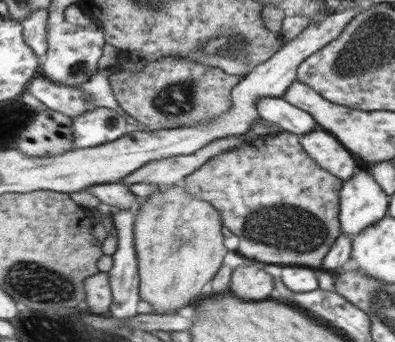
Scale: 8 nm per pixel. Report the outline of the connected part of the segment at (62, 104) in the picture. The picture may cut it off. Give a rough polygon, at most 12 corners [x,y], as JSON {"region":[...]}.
{"region":[[34,77],[28,91],[70,119],[97,108],[81,89]]}

